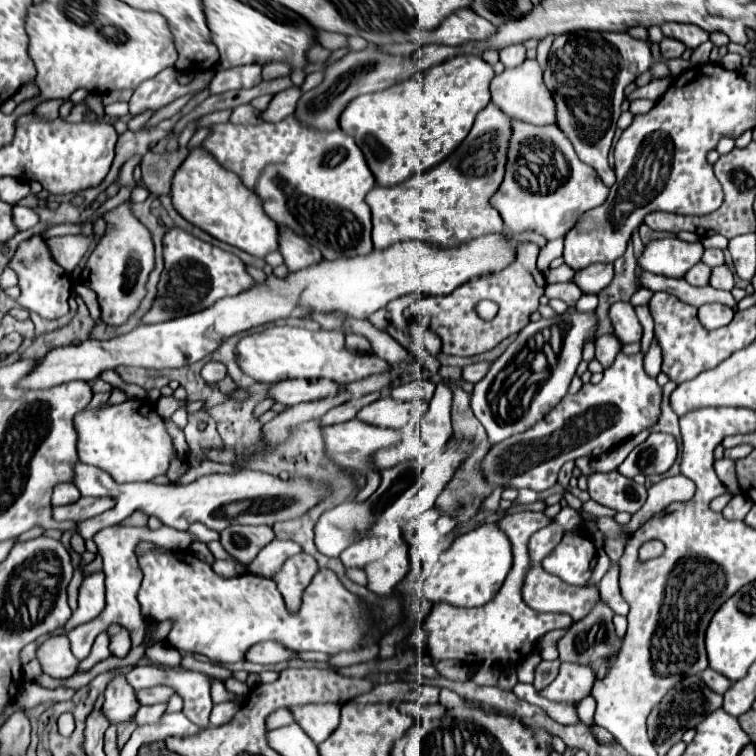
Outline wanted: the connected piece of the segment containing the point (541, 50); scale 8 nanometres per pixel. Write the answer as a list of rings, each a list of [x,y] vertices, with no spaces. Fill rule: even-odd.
[[[545,36],[545,38],[539,42],[539,46],[537,46],[537,60],[539,60],[539,64],[545,64],[547,54],[549,54],[549,48],[551,48],[551,44],[553,44],[553,38],[555,38],[555,36]]]

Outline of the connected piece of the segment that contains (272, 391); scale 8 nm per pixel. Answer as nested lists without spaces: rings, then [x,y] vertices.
[[[283,380],[269,388],[267,396],[283,406],[295,406],[335,394],[341,386],[331,380]]]

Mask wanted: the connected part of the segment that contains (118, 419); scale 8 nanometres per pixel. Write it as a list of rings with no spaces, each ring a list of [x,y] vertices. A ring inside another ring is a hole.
[[[125,400],[117,406],[83,410],[75,420],[79,432],[79,460],[83,464],[109,472],[119,484],[147,482],[167,472],[173,456],[173,442],[149,400]]]

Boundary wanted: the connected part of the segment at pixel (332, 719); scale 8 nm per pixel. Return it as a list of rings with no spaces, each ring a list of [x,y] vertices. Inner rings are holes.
[[[305,704],[293,708],[295,722],[307,736],[319,744],[326,740],[339,724],[339,704]]]

